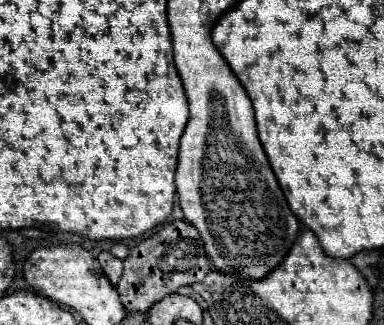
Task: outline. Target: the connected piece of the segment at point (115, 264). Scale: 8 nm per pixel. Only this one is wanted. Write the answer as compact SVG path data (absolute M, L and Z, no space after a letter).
M101 251L97 259L99 259L99 263L101 263L101 267L103 267L103 273L107 275L109 283L117 283L119 277L121 277L121 271L123 271L123 261L121 261L121 259L115 259L115 257L113 257L111 253L107 253L107 251Z

